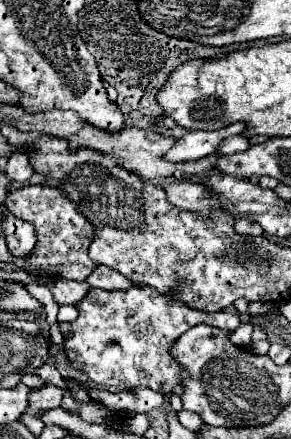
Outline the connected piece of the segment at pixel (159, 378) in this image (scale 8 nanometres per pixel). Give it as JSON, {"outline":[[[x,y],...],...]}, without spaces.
{"outline":[[[132,285],[124,291],[90,289],[88,295],[74,305],[78,319],[60,323],[64,335],[64,351],[74,369],[86,373],[94,385],[132,389],[146,385],[154,391],[172,393],[182,383],[184,367],[172,357],[172,345],[194,325],[206,323],[220,331],[232,333],[244,321],[238,313],[204,313],[188,307],[174,297],[174,291],[160,293],[152,287]]]}

